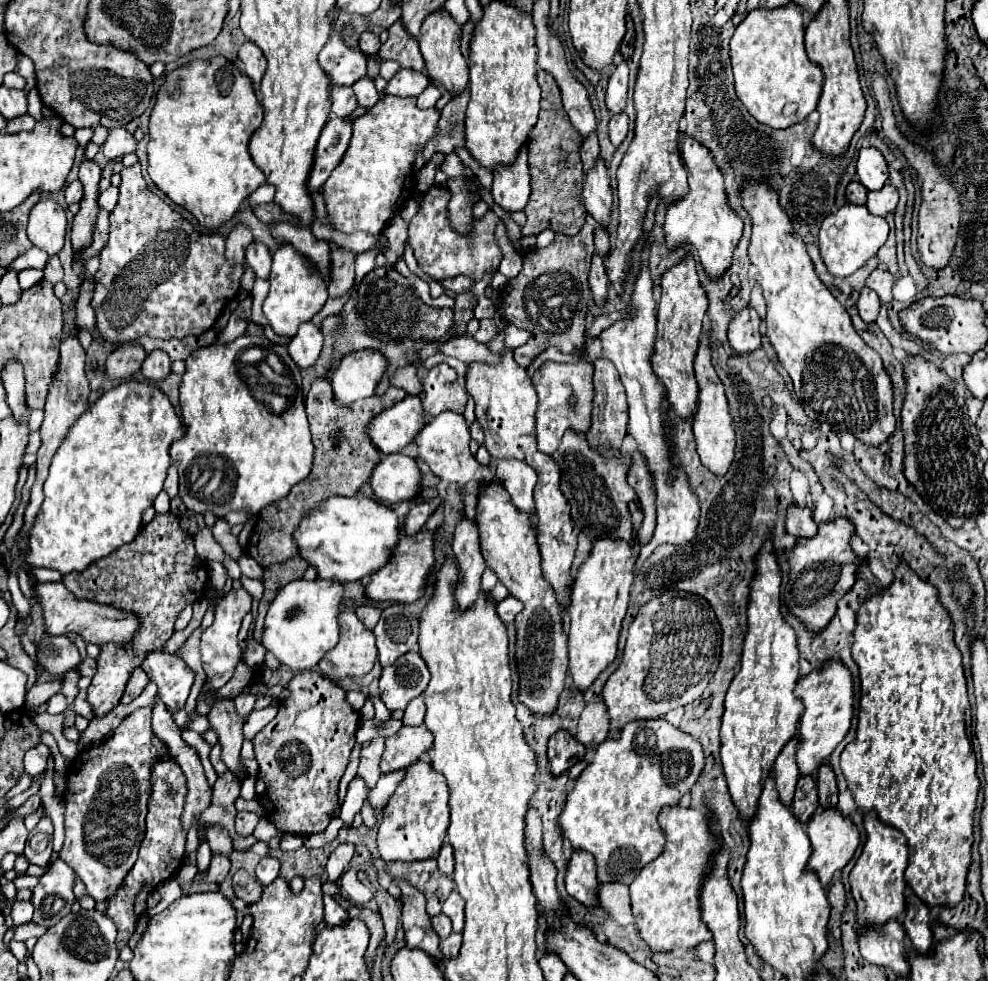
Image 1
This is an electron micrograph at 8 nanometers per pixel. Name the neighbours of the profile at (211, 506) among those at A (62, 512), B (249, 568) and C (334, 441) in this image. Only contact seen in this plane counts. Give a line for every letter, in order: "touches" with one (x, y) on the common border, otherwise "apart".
A: touches (178, 439)
B: apart
C: touches (312, 459)

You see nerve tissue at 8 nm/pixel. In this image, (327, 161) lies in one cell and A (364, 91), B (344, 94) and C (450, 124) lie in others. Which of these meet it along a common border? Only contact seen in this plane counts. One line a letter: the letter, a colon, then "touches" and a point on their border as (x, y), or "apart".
A: apart
B: touches (338, 116)
C: apart

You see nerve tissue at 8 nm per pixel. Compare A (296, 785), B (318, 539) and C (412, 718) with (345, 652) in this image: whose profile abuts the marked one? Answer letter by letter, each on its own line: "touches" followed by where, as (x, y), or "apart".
A: touches (327, 677)
B: apart
C: apart

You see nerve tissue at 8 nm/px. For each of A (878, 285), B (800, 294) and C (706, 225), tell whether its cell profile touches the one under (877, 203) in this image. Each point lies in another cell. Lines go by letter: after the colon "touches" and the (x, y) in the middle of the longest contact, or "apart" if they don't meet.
A: apart
B: apart
C: apart

